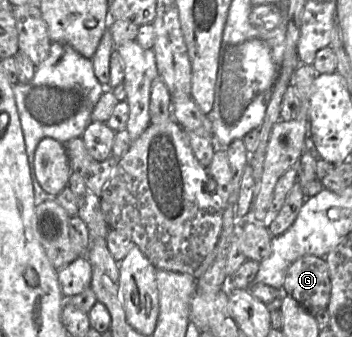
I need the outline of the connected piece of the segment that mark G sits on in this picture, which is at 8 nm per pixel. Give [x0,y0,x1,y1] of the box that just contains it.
[282,255,331,315]

